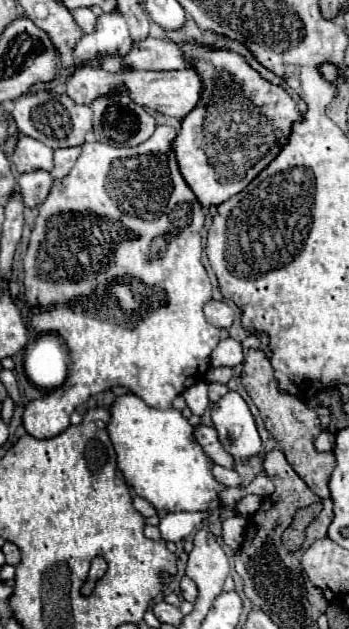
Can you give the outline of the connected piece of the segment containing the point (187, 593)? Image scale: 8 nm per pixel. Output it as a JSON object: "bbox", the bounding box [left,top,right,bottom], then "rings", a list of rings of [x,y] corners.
{"bbox":[181,577,197,603],"rings":[[[189,577],[181,579],[181,595],[189,603],[195,603],[195,599],[197,599],[197,585],[193,583],[193,579],[189,579]]]}

